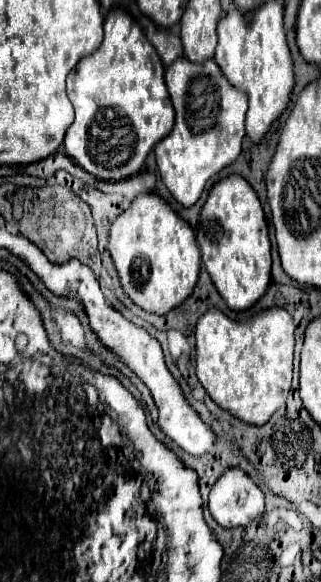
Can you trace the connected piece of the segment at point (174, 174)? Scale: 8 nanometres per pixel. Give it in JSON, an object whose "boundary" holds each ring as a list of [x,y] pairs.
{"boundary":[[[179,57],[179,61],[173,61],[167,67],[165,83],[175,109],[175,125],[173,131],[155,145],[155,157],[161,179],[171,195],[183,207],[191,207],[201,197],[205,183],[223,167],[231,165],[241,153],[247,93],[233,87],[213,59],[191,63],[185,57]]]}

